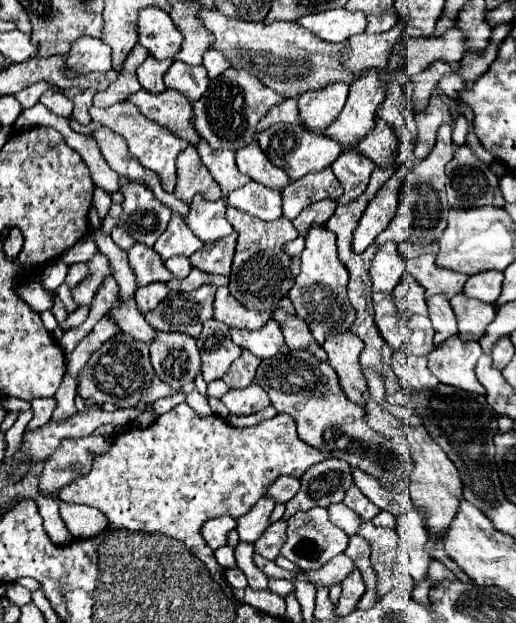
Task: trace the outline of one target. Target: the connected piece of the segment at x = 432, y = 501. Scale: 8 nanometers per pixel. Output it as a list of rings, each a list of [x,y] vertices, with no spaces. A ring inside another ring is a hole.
[[[426,442],[422,446],[422,450],[410,450],[412,452],[412,460],[414,460],[414,470],[412,470],[412,484],[410,484],[410,496],[414,500],[414,504],[420,510],[428,512],[428,520],[426,520],[426,528],[428,528],[428,542],[426,542],[426,552],[440,560],[448,570],[452,570],[456,574],[456,578],[460,582],[472,582],[472,578],[468,578],[468,574],[464,574],[464,570],[446,554],[444,546],[440,544],[444,538],[444,532],[448,530],[452,518],[458,512],[458,504],[462,500],[462,482],[458,476],[456,466],[450,462],[450,458],[446,456],[446,452],[436,446],[434,442]]]

